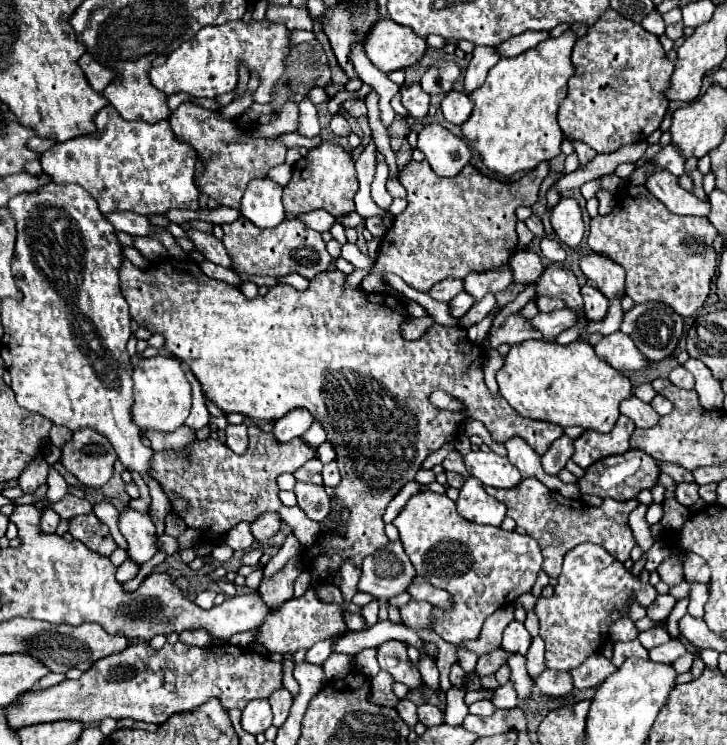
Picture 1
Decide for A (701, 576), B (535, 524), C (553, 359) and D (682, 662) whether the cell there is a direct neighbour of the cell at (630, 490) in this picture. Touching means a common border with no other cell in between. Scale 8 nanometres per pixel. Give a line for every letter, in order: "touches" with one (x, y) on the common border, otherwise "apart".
A: apart
B: touches (619, 500)
C: apart
D: apart

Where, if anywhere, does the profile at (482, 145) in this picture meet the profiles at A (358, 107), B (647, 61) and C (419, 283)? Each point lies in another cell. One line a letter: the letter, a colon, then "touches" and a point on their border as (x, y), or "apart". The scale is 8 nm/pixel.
A: apart
B: touches (566, 90)
C: touches (536, 166)

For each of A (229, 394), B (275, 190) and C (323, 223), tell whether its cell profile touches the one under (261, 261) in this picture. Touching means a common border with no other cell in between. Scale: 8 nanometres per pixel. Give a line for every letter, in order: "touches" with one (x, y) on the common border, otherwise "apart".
A: touches (318, 274)
B: touches (260, 226)
C: touches (309, 226)

